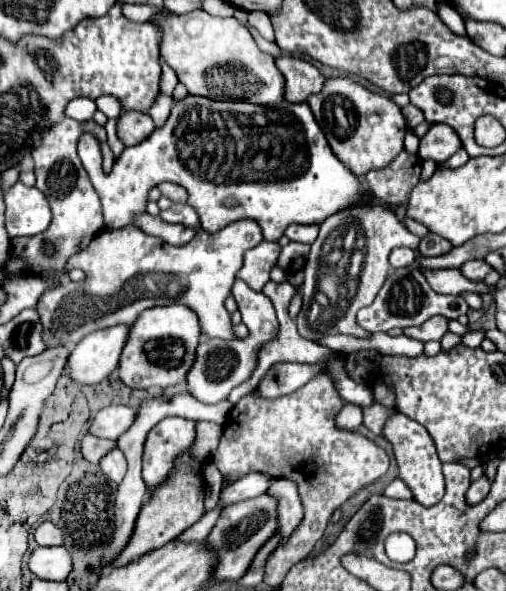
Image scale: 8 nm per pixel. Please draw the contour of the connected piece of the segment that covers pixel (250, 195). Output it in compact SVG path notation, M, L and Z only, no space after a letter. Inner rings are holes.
M187 94L181 102L173 104L163 126L155 128L153 134L141 144L127 146L121 152L109 174L102 171L100 146L93 134L84 133L80 137L77 153L101 198L105 230L133 224L135 216L143 214L147 208L149 190L165 180L185 184L189 192L189 204L199 210L199 216L203 218L201 228L205 232L215 232L231 222L249 218L261 226L263 236L269 242L277 242L289 224L321 224L323 218L335 214L335 210L363 204L369 194L357 176L345 168L339 158L335 158L307 102L257 106L251 102L225 102ZM227 196L239 198L239 206L225 208L223 198Z

